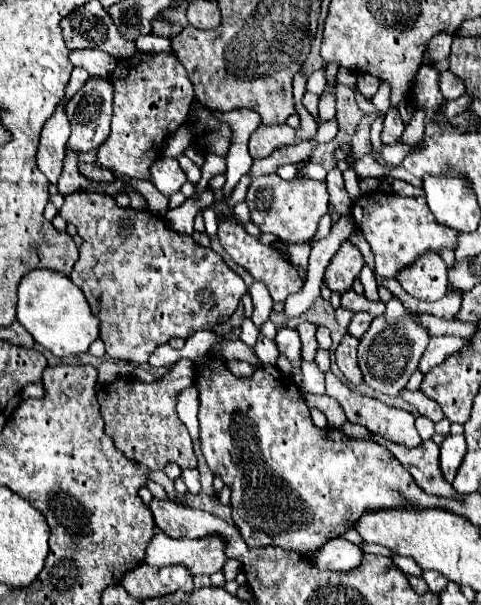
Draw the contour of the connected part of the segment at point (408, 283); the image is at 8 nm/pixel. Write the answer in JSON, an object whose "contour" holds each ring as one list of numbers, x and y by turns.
{"contour":[[434,253,420,255,418,261,400,271,398,282,402,289,422,301,438,301,448,291,447,266,444,259]]}

